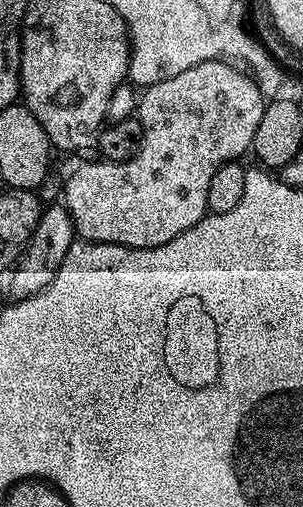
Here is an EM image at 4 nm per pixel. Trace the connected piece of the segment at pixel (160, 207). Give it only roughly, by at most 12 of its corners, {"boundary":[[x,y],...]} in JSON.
{"boundary":[[220,59],[145,88],[127,163],[82,163],[79,240],[155,247],[208,212],[267,100]]}

